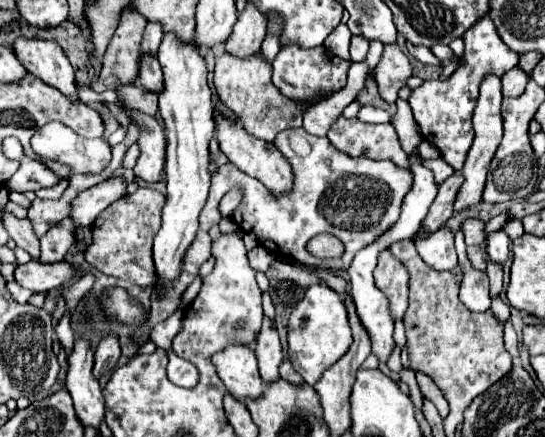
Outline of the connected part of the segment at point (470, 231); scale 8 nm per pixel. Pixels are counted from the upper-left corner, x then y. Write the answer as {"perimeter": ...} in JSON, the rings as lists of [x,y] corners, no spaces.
{"perimeter":[[[467,219],[463,223],[463,233],[465,233],[465,243],[467,245],[481,245],[483,239],[485,239],[485,233],[483,233],[483,221],[477,221],[477,219]]]}

